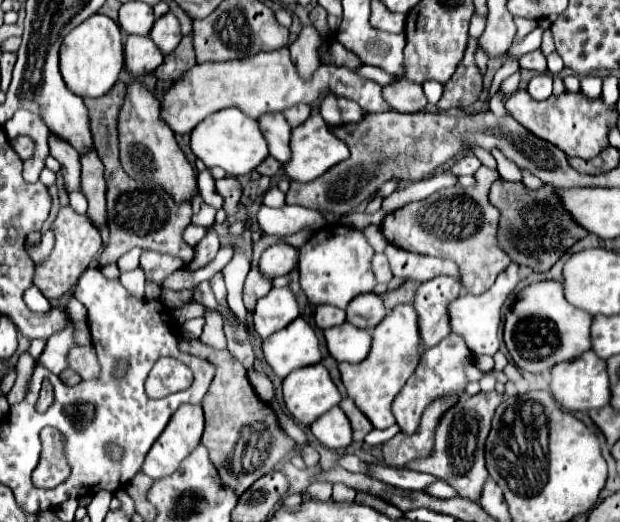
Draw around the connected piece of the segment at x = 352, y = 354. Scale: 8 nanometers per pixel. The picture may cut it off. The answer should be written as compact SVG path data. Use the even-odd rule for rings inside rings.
M348 321L326 329L324 339L326 339L328 353L338 363L340 361L348 361L348 363L364 361L372 343L372 335L366 329L358 329Z

